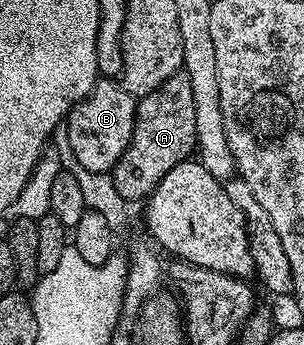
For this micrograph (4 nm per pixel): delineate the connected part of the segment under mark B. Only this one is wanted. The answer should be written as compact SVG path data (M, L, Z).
M105 77L98 78L97 84L91 89L91 93L85 99L73 104L72 111L67 116L67 128L69 127L69 147L77 158L77 167L83 171L108 171L123 157L127 145L133 140L135 129L135 113L137 112L137 99L127 89L123 89L120 82L113 83Z

